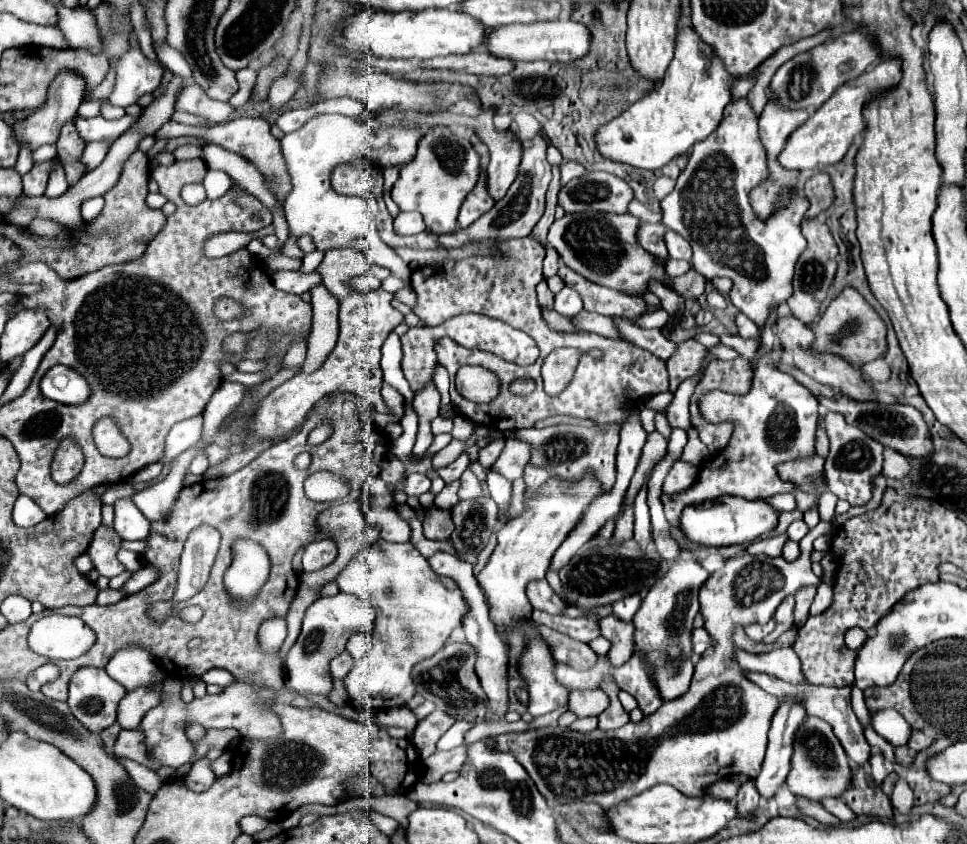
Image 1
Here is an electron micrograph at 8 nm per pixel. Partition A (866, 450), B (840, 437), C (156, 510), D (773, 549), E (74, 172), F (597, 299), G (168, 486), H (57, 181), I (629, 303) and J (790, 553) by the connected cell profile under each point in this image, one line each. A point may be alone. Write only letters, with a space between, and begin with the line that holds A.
A B
C G
D
E
F I
H
J

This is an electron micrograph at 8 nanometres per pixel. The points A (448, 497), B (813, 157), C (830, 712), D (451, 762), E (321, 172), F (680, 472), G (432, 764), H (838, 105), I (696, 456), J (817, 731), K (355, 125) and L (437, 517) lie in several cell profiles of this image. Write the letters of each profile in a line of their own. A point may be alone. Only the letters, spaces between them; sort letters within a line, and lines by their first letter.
A
B H
C
D G
E K
F
I
J
L

